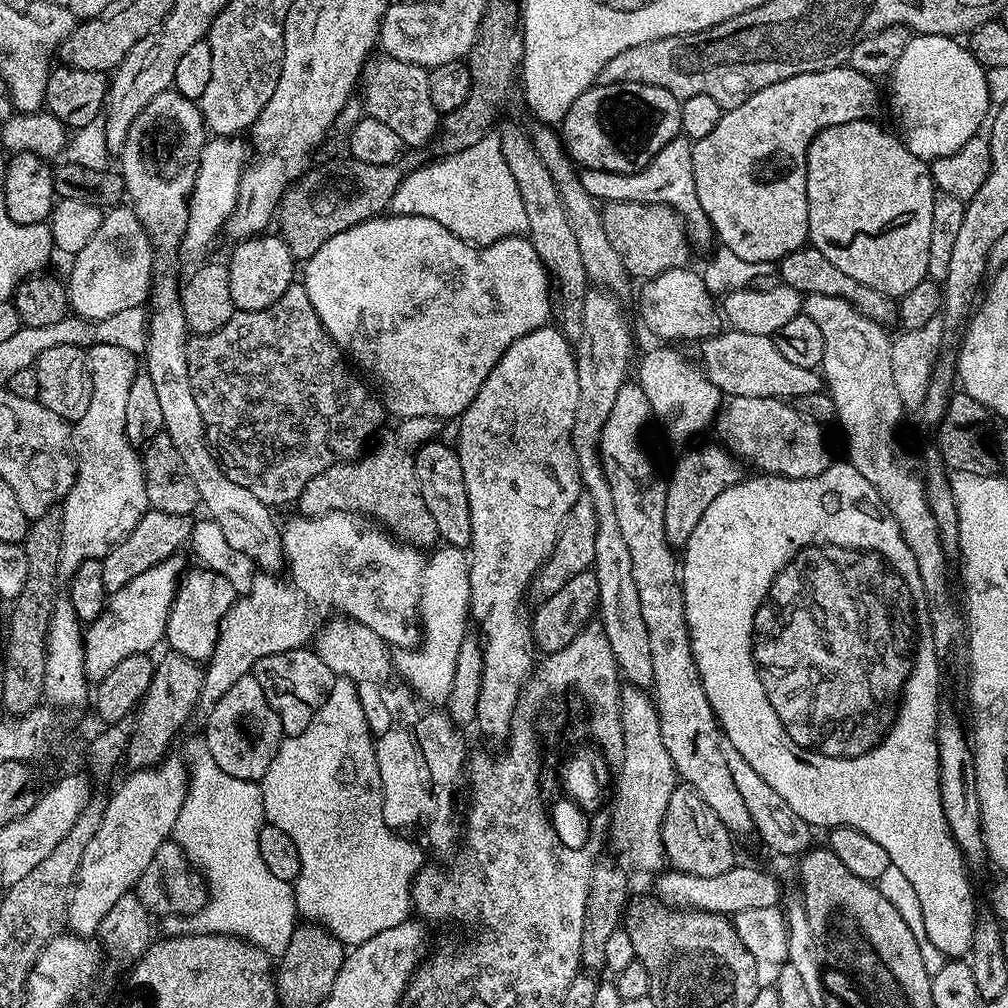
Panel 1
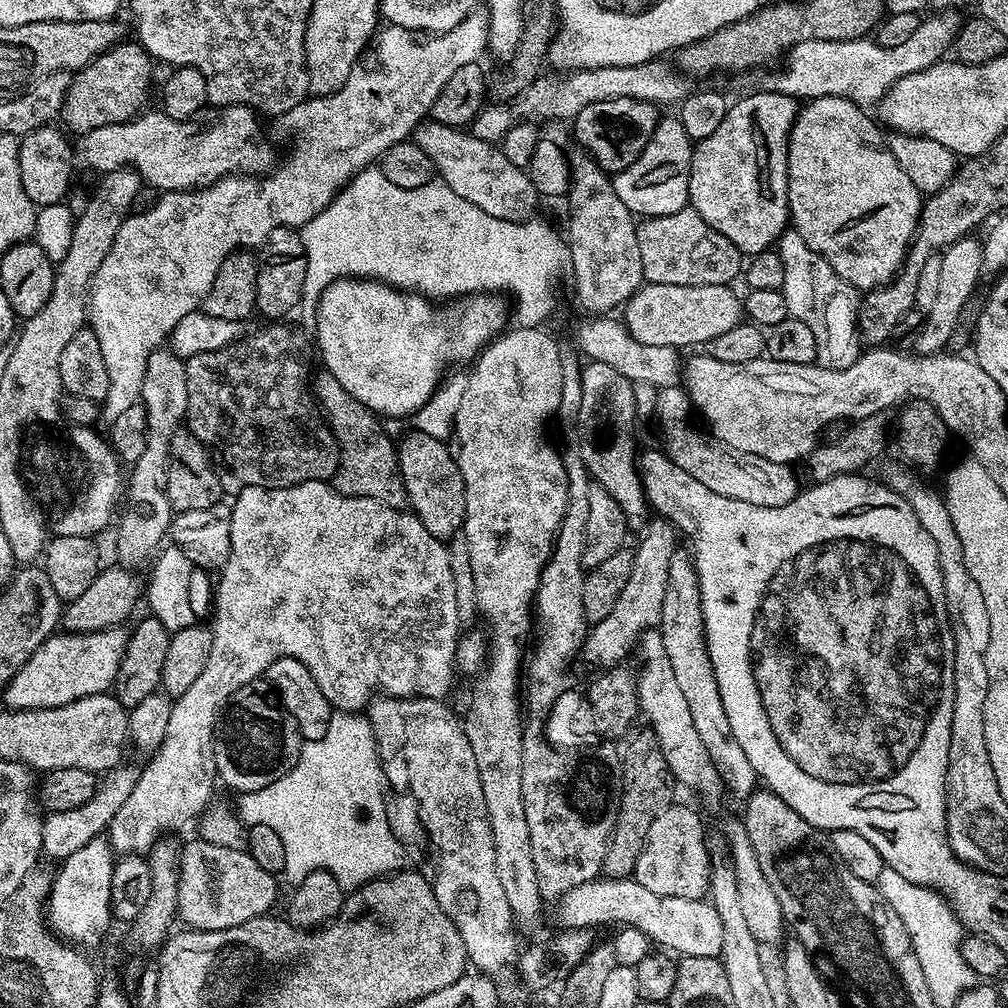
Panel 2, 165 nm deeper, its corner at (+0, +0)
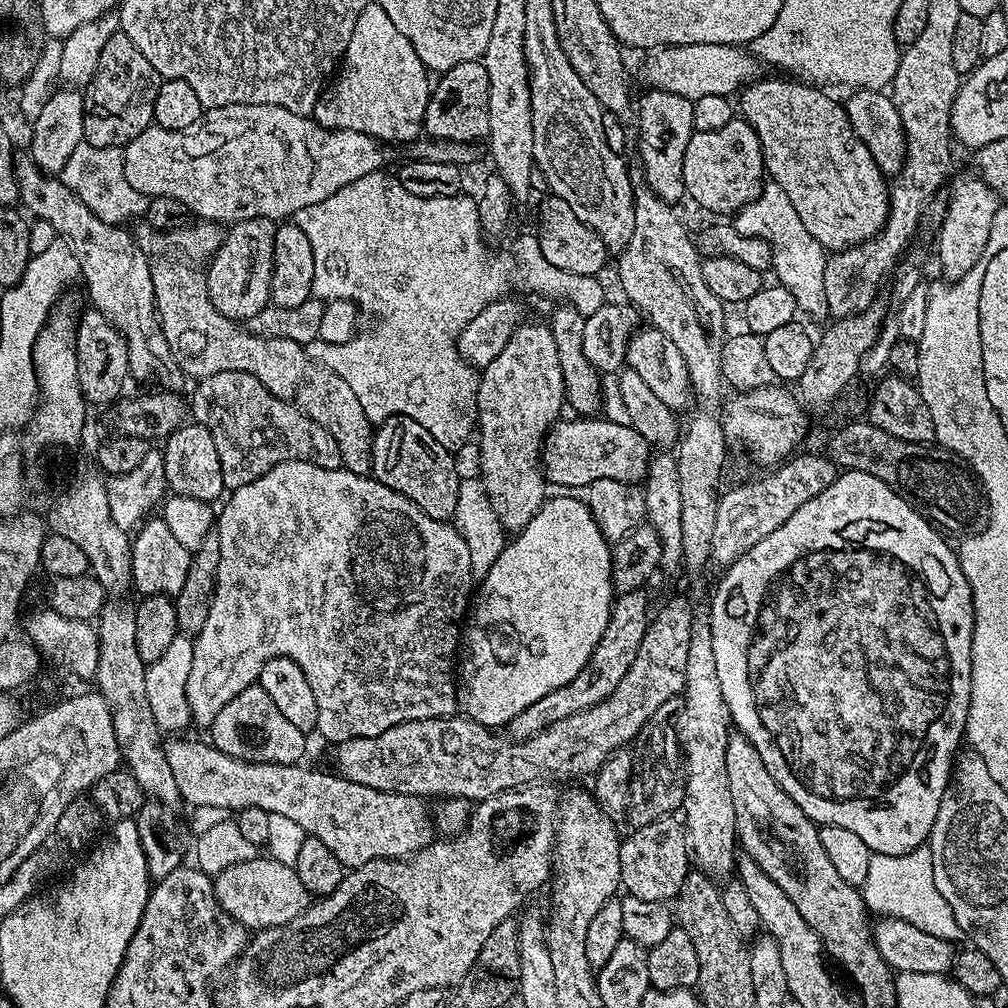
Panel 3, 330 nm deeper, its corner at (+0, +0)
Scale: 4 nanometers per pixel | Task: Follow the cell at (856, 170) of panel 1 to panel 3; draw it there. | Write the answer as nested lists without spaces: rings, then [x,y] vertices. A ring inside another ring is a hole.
[[[796,78],[762,79],[752,80],[739,93],[738,112],[758,134],[765,173],[786,190],[802,226],[829,253],[877,236],[888,217],[890,184],[862,138],[854,134],[845,105],[831,100],[823,87]]]

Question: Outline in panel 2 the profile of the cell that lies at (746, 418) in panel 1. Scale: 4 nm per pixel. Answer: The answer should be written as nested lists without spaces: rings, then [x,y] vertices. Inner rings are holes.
[[[683,387],[659,389],[656,393],[654,416],[655,419],[660,419],[660,436],[664,439],[662,451],[672,459],[674,466],[682,466],[682,470],[686,470],[690,478],[702,482],[706,490],[714,490],[714,494],[723,494],[725,498],[738,498],[738,502],[750,502],[750,506],[766,506],[769,509],[786,506],[786,502],[796,497],[798,485],[791,463],[779,464],[754,454],[734,452],[731,448],[724,447],[698,423],[692,399]]]

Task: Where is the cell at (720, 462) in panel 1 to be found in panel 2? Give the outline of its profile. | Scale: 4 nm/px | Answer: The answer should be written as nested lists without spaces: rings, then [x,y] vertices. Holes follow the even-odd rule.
[[[663,518],[649,519],[642,529],[640,541],[637,542],[636,548],[632,552],[632,565],[630,566],[630,578],[626,581],[626,590],[622,590],[622,594],[618,598],[618,602],[614,602],[614,610],[610,610],[610,614],[606,614],[606,618],[602,618],[602,622],[591,625],[588,636],[584,640],[582,656],[589,660],[592,664],[601,664],[601,669],[607,670],[613,666],[619,665],[620,660],[627,654],[628,650],[633,649],[634,641],[639,633],[645,630],[652,630],[657,627],[662,618],[662,597],[666,595],[666,582],[670,578],[670,558],[678,550],[676,544],[677,529],[671,520]]]

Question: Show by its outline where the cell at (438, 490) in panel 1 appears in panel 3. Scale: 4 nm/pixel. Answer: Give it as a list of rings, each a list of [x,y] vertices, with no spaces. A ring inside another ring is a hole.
[[[404,416],[388,417],[378,424],[372,437],[371,475],[375,479],[381,480],[386,486],[390,486],[390,490],[410,498],[410,502],[414,502],[414,506],[418,506],[418,510],[422,510],[422,514],[430,514],[430,518],[435,520],[448,522],[456,515],[458,486],[462,479],[462,473],[456,469],[456,459],[457,457],[448,452],[430,434],[429,430],[426,430],[421,423],[414,422],[412,418]]]

